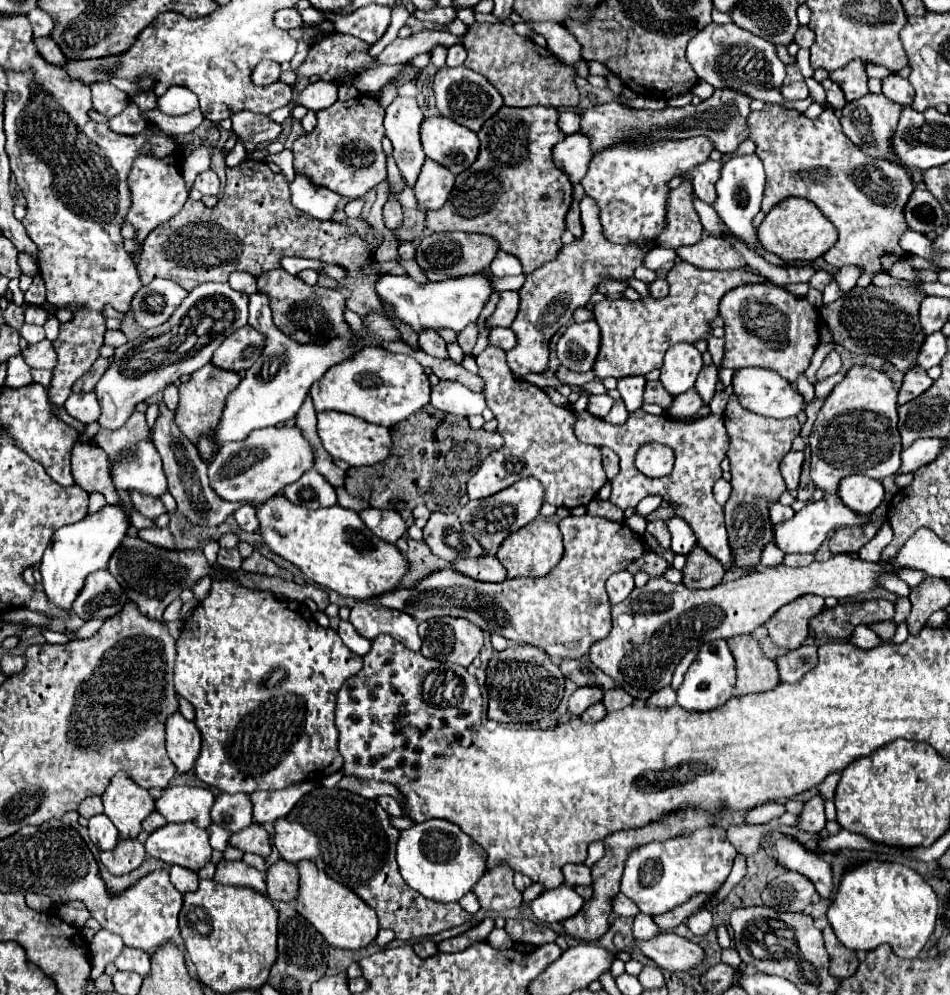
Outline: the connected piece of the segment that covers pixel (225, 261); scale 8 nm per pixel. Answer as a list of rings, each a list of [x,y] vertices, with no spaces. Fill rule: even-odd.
[[[246,159],[238,167],[226,169],[228,181],[224,197],[214,205],[206,207],[202,201],[188,199],[184,209],[156,227],[154,233],[144,241],[144,253],[138,265],[142,285],[156,277],[172,279],[186,291],[192,291],[200,283],[228,281],[232,271],[248,271],[254,277],[280,267],[282,257],[304,257],[338,263],[350,271],[350,277],[340,281],[352,291],[348,297],[348,309],[366,317],[380,309],[380,299],[374,291],[376,275],[362,275],[360,267],[368,263],[368,245],[360,241],[346,225],[334,221],[318,221],[300,213],[290,201],[288,181],[282,173],[272,173],[266,163]],[[226,231],[238,241],[226,241]]]

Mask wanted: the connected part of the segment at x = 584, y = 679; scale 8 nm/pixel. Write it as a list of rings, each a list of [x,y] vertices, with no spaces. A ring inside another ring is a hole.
[[[588,657],[562,661],[560,669],[562,669],[564,677],[574,681],[578,687],[598,687],[602,691],[618,689],[618,685],[608,675],[604,675],[596,665],[592,665],[592,661]]]

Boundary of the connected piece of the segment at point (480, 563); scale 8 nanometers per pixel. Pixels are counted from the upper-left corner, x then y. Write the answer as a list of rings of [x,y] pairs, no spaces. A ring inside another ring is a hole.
[[[486,553],[484,557],[476,557],[476,559],[464,559],[464,561],[456,561],[452,565],[452,569],[456,569],[458,573],[464,573],[466,577],[478,579],[478,581],[490,581],[490,583],[498,583],[506,579],[506,569],[504,565],[500,565],[500,561]]]

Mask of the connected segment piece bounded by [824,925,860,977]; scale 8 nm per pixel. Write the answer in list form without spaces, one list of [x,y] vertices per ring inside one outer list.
[[[830,925],[824,929],[824,943],[826,943],[826,951],[830,955],[830,973],[834,977],[850,977],[852,973],[856,973],[856,969],[860,965],[856,953],[846,949],[836,939],[836,935],[834,935]]]

